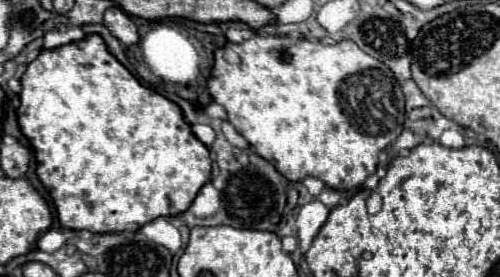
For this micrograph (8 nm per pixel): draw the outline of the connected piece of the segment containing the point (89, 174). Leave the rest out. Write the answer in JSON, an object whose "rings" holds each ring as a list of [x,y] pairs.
{"rings":[[[89,35],[85,39],[81,39],[79,43],[69,43],[63,45],[55,51],[47,51],[43,49],[39,53],[39,57],[29,63],[27,71],[21,77],[21,93],[19,93],[19,109],[17,109],[17,121],[19,127],[23,131],[23,135],[27,137],[29,145],[35,151],[35,159],[37,159],[37,177],[43,183],[43,187],[49,191],[55,209],[57,209],[57,217],[61,227],[65,229],[87,229],[91,233],[113,233],[113,231],[139,231],[145,223],[151,223],[157,217],[171,217],[171,215],[179,215],[183,211],[187,211],[195,199],[195,195],[199,193],[199,189],[211,179],[211,157],[209,157],[209,149],[193,135],[191,127],[185,123],[181,109],[165,99],[165,97],[155,97],[155,93],[147,87],[143,87],[105,47],[105,41],[99,35]]]}

